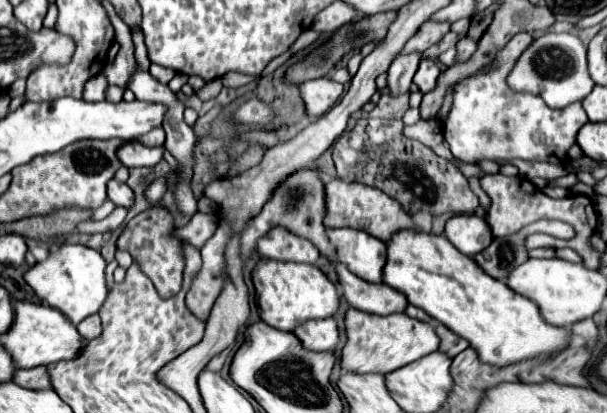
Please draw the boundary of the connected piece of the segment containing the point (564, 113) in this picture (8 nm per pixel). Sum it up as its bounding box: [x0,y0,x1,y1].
[444,33,588,163]

